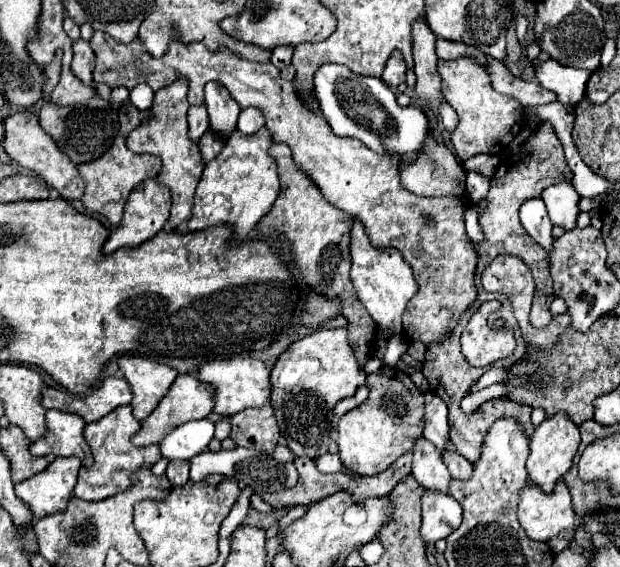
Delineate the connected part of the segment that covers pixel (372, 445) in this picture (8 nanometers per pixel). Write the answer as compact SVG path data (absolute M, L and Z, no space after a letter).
M381 367L377 373L367 375L367 387L369 387L369 397L353 411L345 413L339 419L337 431L339 431L339 457L347 469L359 475L377 475L391 467L405 451L413 449L415 441L423 437L425 421L423 421L423 409L425 409L425 395L415 387L409 375L395 371L391 367Z

